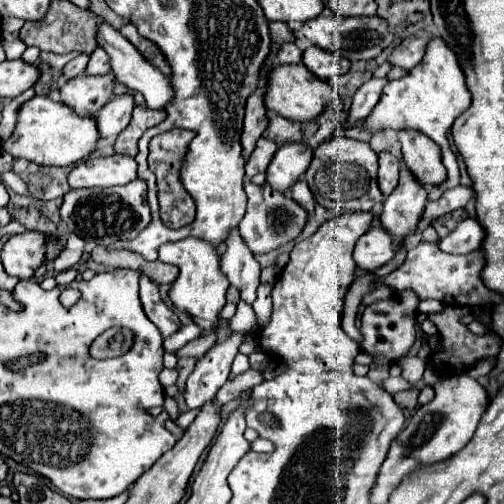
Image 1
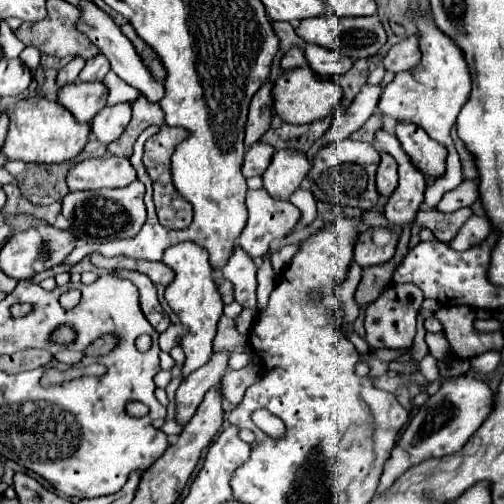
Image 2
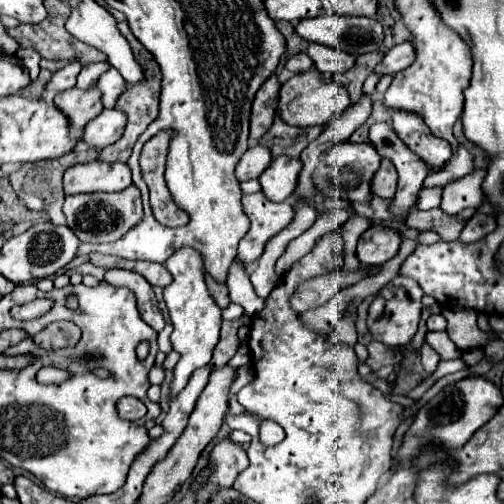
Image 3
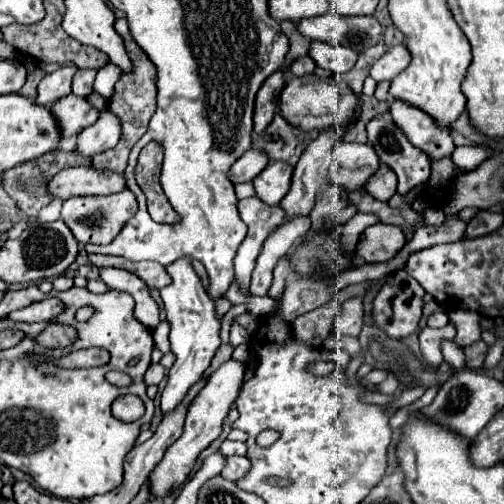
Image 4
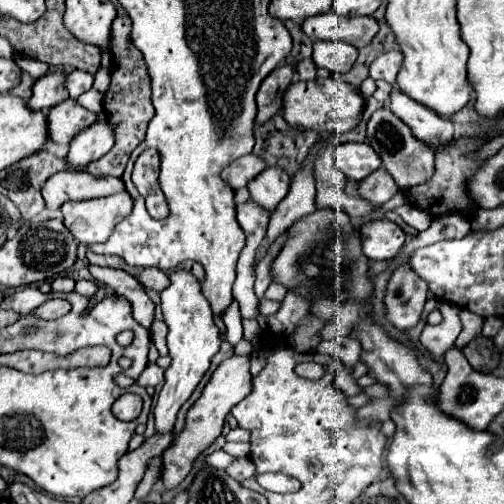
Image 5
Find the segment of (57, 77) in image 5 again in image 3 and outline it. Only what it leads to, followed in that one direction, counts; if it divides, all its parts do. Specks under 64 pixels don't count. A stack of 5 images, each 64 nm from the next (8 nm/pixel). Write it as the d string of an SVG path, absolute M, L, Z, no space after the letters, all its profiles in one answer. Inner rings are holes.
M74 60L74 62L68 62L64 68L56 70L56 72L52 74L50 82L44 86L44 96L46 96L46 94L54 96L54 94L60 94L60 92L64 92L64 90L74 88L76 76L78 76L80 68L82 68L82 66L76 64L76 60Z

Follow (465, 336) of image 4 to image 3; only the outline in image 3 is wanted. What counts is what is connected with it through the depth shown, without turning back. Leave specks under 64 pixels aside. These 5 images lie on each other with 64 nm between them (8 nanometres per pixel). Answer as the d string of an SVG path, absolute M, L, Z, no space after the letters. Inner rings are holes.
M444 308L442 314L448 320L448 336L452 338L452 342L462 350L472 350L472 348L482 348L488 344L488 340L496 338L494 334L486 334L478 328L476 324L476 310L470 308Z

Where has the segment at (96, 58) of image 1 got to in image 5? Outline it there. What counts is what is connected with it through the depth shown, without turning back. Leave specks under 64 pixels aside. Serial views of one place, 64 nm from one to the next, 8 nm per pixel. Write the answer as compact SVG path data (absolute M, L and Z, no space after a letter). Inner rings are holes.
M72 70L64 82L70 98L78 98L80 94L88 92L92 88L92 84L94 84L94 76L88 72L80 72L80 70Z

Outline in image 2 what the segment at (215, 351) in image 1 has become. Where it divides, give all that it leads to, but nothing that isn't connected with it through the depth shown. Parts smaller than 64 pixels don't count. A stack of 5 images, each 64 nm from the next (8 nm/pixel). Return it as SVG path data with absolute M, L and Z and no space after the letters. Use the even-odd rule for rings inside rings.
M228 352L212 354L208 364L200 366L180 384L180 388L176 390L176 416L174 416L178 424L184 426L194 416L200 400L204 398L204 392L220 384L222 376L228 370L228 358L230 358Z

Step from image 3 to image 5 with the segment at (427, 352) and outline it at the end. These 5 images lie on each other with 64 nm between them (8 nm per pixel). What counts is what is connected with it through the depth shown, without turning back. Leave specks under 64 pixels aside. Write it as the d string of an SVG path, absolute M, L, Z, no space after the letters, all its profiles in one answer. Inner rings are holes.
M442 302L440 312L442 312L442 322L436 326L426 326L420 336L422 344L436 356L442 356L446 350L450 350L462 330L460 308L456 304Z

